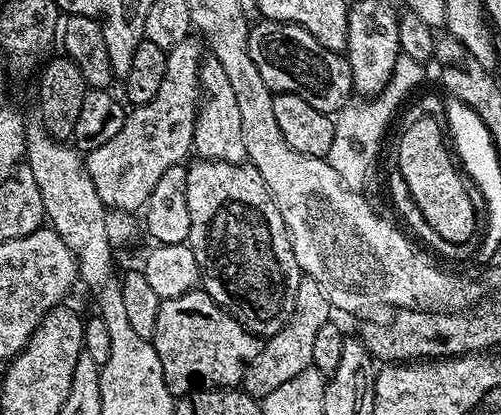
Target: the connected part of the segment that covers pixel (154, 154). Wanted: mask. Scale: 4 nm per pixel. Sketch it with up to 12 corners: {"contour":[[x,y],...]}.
{"contour":[[194,36],[109,143],[86,154],[108,210],[142,210],[195,144]]}

